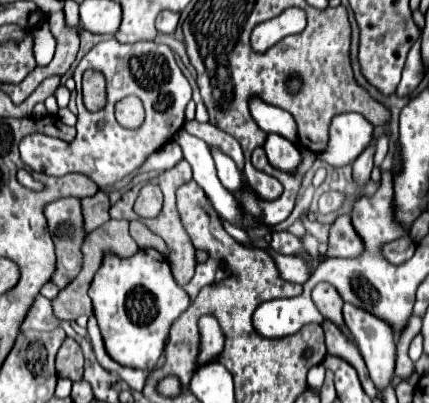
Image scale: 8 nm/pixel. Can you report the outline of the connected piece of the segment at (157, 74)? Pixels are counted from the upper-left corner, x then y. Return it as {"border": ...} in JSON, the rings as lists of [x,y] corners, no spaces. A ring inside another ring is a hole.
{"border":[[[115,38],[97,44],[75,68],[76,105],[78,109],[75,125],[77,138],[63,142],[45,134],[29,134],[21,140],[21,160],[35,172],[49,176],[65,176],[79,172],[89,176],[99,188],[113,186],[131,172],[139,170],[145,160],[175,138],[185,124],[185,106],[191,100],[191,86],[175,62],[175,54],[165,44],[137,42],[121,44]],[[85,70],[97,70],[107,82],[107,104],[99,112],[89,112],[81,102],[81,76]],[[137,94],[145,104],[145,122],[137,130],[125,130],[115,122],[113,104],[123,96]]]}

